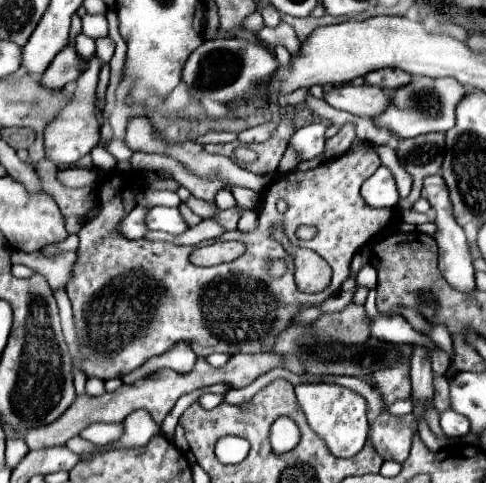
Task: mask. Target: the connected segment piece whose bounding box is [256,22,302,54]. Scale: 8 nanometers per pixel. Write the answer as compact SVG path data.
M280 22L276 28L264 26L256 36L262 38L264 42L272 44L272 46L278 46L278 44L284 46L290 54L298 54L300 46L302 46L300 38L294 34L294 30L290 30L290 26L286 22Z

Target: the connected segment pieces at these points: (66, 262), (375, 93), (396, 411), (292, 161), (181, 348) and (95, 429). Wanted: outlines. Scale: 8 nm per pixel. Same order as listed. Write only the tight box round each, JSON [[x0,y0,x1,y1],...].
[[10,250,76,292],[324,84,392,118],[388,398,414,416],[278,148,298,172],[122,342,194,384],[80,422,122,446]]

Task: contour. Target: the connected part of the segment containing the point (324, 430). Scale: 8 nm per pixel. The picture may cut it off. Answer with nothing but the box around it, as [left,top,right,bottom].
[296,382,368,458]

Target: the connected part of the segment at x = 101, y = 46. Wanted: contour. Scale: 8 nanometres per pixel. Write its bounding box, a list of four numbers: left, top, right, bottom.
[96,36,114,62]

